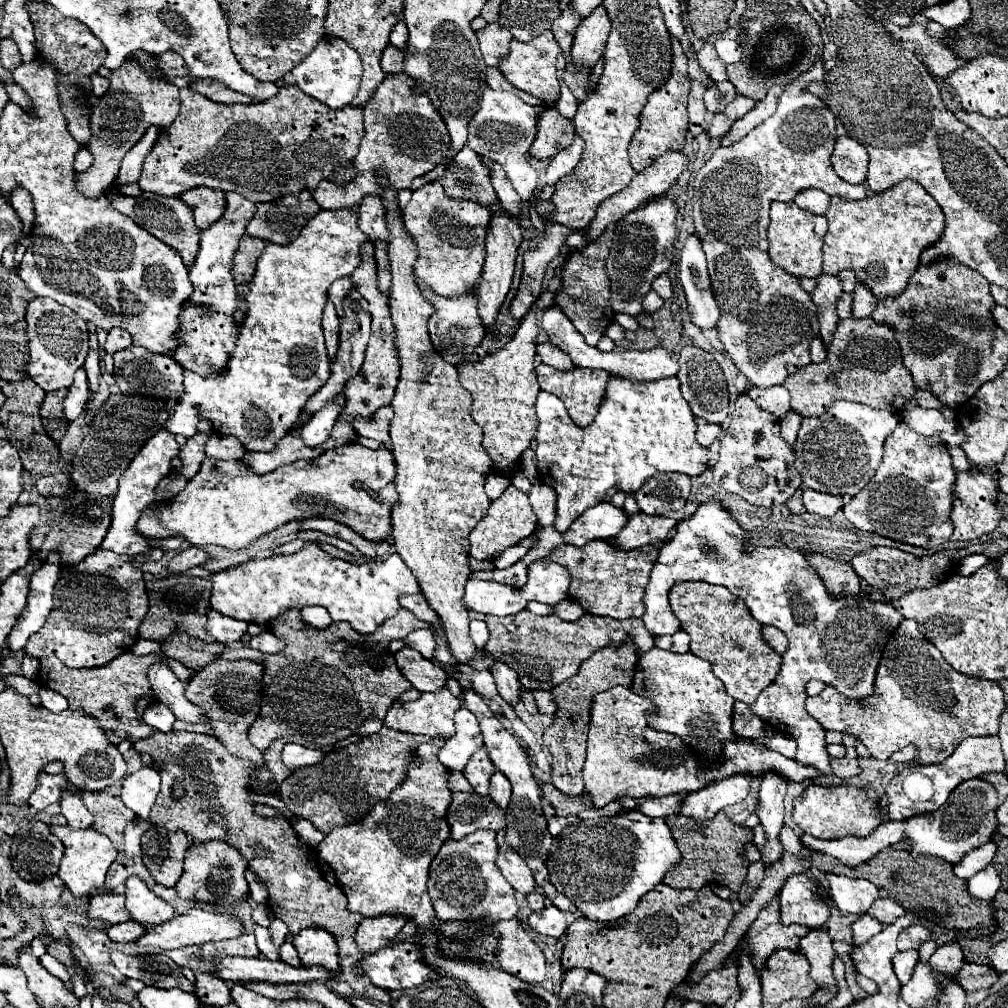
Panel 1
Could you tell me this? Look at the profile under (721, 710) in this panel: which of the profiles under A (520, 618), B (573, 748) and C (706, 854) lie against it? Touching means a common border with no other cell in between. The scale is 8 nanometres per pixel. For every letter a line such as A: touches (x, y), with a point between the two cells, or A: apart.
A: touches (646, 651)
B: touches (633, 671)
C: apart

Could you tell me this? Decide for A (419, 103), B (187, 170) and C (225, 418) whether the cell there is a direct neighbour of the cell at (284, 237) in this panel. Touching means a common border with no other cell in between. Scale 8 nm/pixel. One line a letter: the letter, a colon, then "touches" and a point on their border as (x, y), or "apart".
A: touches (315, 201)
B: touches (287, 194)
C: touches (297, 235)

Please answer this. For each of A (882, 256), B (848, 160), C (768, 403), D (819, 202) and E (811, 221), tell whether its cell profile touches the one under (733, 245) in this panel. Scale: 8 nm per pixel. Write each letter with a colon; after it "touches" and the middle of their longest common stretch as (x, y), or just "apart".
A: touches (849, 198)
B: touches (835, 171)
C: touches (768, 386)
D: touches (811, 187)
E: touches (768, 240)

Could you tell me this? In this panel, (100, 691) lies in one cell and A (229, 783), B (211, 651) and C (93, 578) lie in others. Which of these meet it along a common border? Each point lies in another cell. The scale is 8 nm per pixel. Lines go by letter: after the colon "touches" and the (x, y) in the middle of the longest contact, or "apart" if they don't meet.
A: touches (145, 738)
B: touches (178, 661)
C: touches (82, 667)

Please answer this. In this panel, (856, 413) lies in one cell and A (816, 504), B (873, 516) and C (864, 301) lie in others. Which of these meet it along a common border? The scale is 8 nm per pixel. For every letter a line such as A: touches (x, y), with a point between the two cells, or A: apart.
A: touches (824, 492)
B: touches (879, 463)
C: apart

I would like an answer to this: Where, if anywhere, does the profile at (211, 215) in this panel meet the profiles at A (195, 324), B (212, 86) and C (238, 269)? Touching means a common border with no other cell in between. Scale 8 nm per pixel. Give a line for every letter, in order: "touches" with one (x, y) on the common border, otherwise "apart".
A: touches (221, 215)
B: apart
C: apart

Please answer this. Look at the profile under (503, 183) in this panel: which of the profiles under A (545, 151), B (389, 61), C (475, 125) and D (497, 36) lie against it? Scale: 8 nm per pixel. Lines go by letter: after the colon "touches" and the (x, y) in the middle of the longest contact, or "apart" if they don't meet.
A: apart
B: apart
C: touches (506, 175)
D: apart

